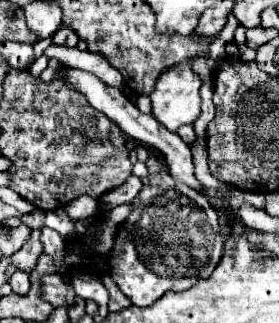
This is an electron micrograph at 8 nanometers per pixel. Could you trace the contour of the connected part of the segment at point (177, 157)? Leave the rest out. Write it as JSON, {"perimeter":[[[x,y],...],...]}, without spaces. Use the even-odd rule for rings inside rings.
{"perimeter":[[[70,68],[70,70],[66,72],[66,78],[68,78],[68,82],[70,82],[78,92],[82,92],[82,94],[88,98],[90,106],[94,106],[96,110],[104,112],[110,120],[114,120],[114,122],[126,132],[126,136],[136,138],[136,140],[140,140],[140,142],[146,142],[146,144],[158,148],[158,150],[166,156],[168,172],[170,172],[172,178],[178,178],[178,182],[184,182],[186,186],[194,188],[194,190],[198,190],[198,192],[202,194],[202,186],[200,186],[200,182],[194,178],[194,166],[192,166],[192,152],[190,152],[190,146],[188,146],[178,134],[166,130],[152,114],[140,112],[140,110],[134,106],[134,102],[130,102],[118,88],[112,88],[112,86],[104,84],[104,82],[102,82],[100,78],[96,78],[94,74],[88,74],[88,72]]]}

